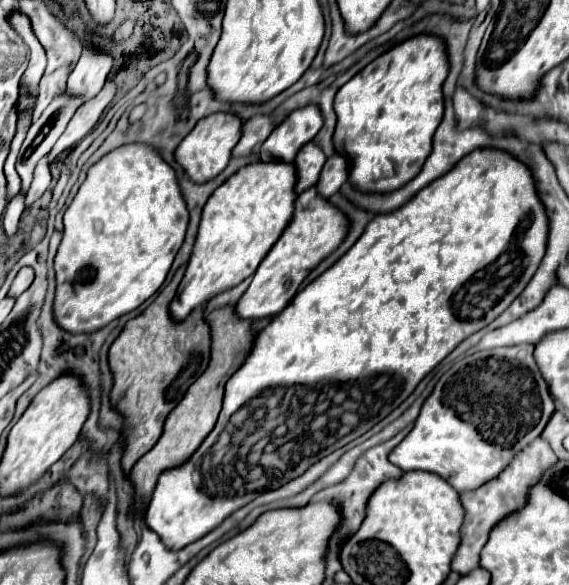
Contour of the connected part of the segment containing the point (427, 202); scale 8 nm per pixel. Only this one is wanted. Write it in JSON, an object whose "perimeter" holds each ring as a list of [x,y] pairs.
{"perimeter":[[[492,147],[490,149],[474,149],[472,153],[468,153],[464,157],[464,161],[460,161],[456,167],[452,167],[452,171],[444,173],[444,177],[438,177],[428,187],[420,189],[420,193],[416,193],[416,197],[412,197],[404,207],[400,207],[392,213],[376,215],[368,223],[362,237],[352,245],[352,249],[344,257],[340,257],[328,271],[324,271],[318,279],[314,279],[308,287],[304,287],[290,301],[290,305],[280,315],[276,315],[274,321],[266,329],[262,329],[258,333],[256,345],[254,345],[248,361],[238,369],[238,373],[232,375],[232,381],[228,381],[228,385],[226,385],[224,407],[222,407],[220,417],[214,425],[214,431],[202,441],[198,451],[187,462],[176,465],[176,469],[166,469],[158,477],[158,483],[152,491],[148,507],[146,507],[146,523],[160,537],[164,537],[164,545],[168,549],[180,549],[180,545],[188,545],[188,543],[204,537],[204,533],[210,533],[216,525],[220,525],[236,509],[244,507],[246,503],[256,499],[260,493],[264,493],[266,491],[264,487],[278,489],[280,485],[288,483],[290,479],[300,477],[308,467],[312,467],[322,457],[330,455],[334,449],[340,449],[342,445],[346,445],[346,443],[354,441],[356,437],[364,435],[366,431],[370,431],[392,409],[396,409],[448,353],[452,353],[466,337],[470,337],[472,333],[490,325],[492,319],[496,319],[524,291],[524,287],[534,277],[534,273],[536,273],[536,269],[546,253],[546,243],[548,243],[548,215],[546,215],[544,203],[538,197],[532,169],[528,165],[524,165],[520,159],[516,159],[512,153],[502,151],[502,149],[492,149]]]}

